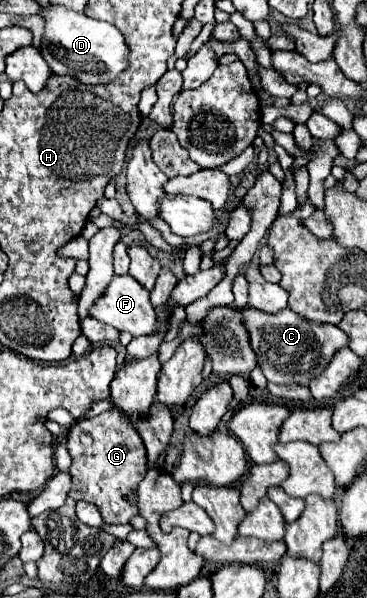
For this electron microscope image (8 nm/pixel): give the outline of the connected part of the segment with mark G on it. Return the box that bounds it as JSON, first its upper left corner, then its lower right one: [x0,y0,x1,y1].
[67,410,147,524]

